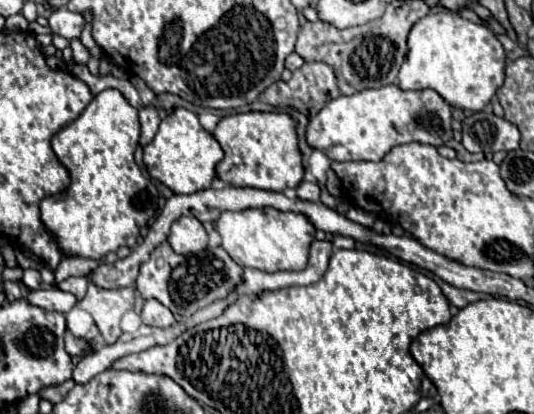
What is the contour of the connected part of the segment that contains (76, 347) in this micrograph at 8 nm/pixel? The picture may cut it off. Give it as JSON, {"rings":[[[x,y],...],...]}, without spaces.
{"rings":[[[66,331],[66,337],[64,337],[64,341],[66,341],[66,351],[72,355],[72,357],[76,357],[76,355],[82,355],[84,353],[84,349],[86,349],[86,345],[84,345],[84,341],[82,339],[76,339],[70,331]]]}

